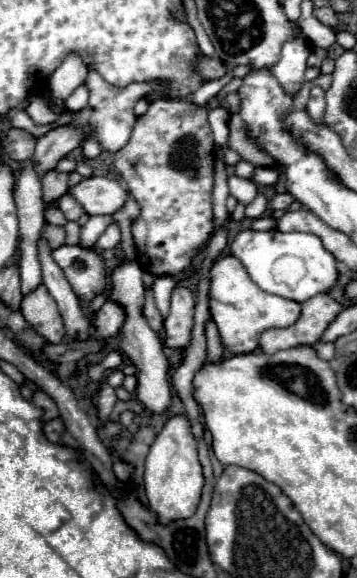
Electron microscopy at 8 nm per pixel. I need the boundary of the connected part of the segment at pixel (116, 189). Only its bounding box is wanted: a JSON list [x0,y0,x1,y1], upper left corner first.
[69,177,129,215]

